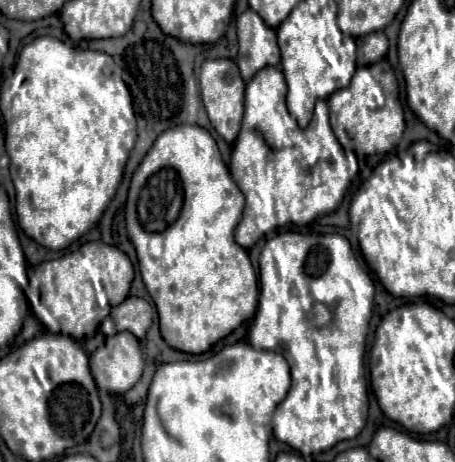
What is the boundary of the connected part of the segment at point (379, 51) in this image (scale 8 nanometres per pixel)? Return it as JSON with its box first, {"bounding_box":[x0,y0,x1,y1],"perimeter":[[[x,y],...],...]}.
{"bounding_box":[356,32,388,66],"perimeter":[[[372,32],[372,34],[356,40],[356,50],[358,50],[356,64],[358,66],[370,66],[370,64],[374,64],[386,56],[388,38],[384,32]]]}

